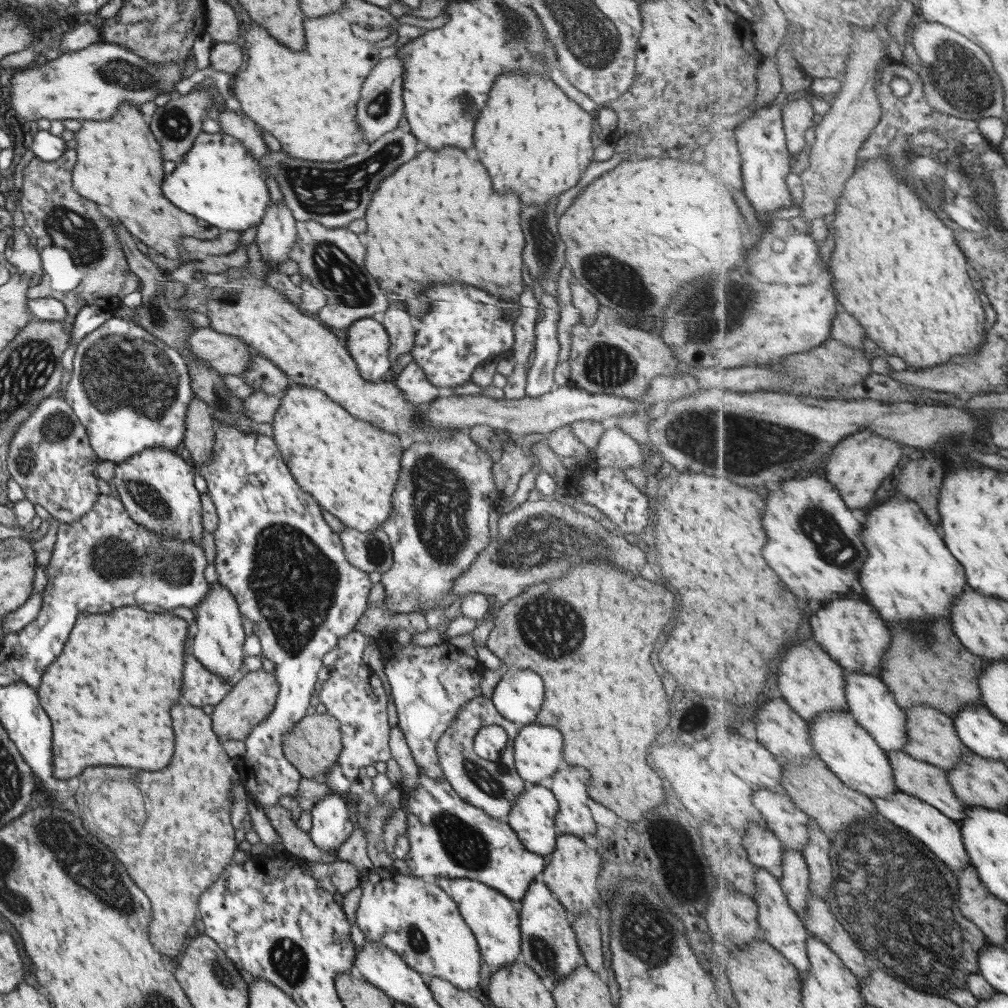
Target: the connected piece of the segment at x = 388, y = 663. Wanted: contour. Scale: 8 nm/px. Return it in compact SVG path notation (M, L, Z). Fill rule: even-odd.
M384 633L375 638L375 645L379 652L379 659L383 665L385 680L389 684L390 697L396 710L397 723L404 742L408 746L411 756L418 766L418 774L424 775L433 781L446 781L445 776L437 761L435 744L441 738L441 734L447 730L447 726L455 718L457 710L476 696L481 695L481 679L485 670L484 666L472 657L465 655L463 650L450 645L447 641L439 646L423 646L415 648L413 644L398 645L393 634Z

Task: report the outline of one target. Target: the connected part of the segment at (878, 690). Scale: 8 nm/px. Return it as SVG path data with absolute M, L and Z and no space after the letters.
M849 672L847 674L848 712L851 712L869 734L880 743L881 748L888 752L905 751L909 742L908 714L896 701L896 696L884 683L884 680L873 674Z

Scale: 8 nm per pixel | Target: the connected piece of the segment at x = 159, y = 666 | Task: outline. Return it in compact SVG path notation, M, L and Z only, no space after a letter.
M121 606L113 608L105 614L89 614L81 612L77 614L75 623L67 642L63 644L61 654L45 668L41 676L41 684L37 690L39 704L43 706L45 714L51 720L53 728L53 770L52 775L57 779L68 779L77 776L87 766L127 766L127 768L139 768L139 770L161 770L169 764L173 754L173 730L171 730L171 718L169 708L177 702L181 696L181 682L183 682L183 644L189 639L189 626L183 619L173 615L172 612L151 613L141 610L137 606Z

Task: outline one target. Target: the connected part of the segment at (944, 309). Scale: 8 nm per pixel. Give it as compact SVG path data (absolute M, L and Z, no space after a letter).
M890 155L882 156L879 159L871 159L869 162L864 162L861 166L857 166L857 170L853 172L853 176L849 178L848 184L845 186L844 193L841 194L840 200L837 202L837 210L832 223L835 226L835 239L833 254L828 262L833 276L837 274L837 290L839 290L839 298L843 302L843 308L853 314L867 330L867 336L872 339L880 348L884 349L889 356L898 356L906 364L908 368L915 370L932 369L933 366L945 365L951 363L959 357L965 357L967 354L976 354L981 346L985 344L988 337L987 313L981 304L979 298L979 290L973 286L973 280L967 274L968 258L965 256L964 250L961 250L955 242L953 230L949 226L945 226L943 220L939 220L935 216L933 210L929 210L925 206L925 202L901 180L897 180L897 176L893 174L892 159Z

